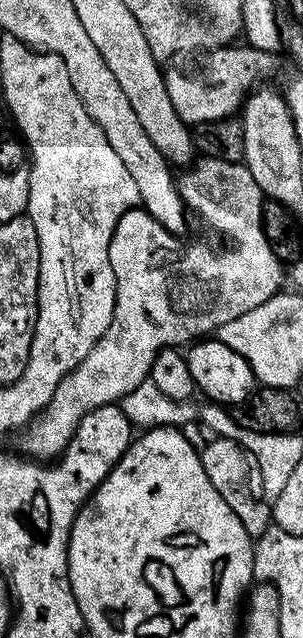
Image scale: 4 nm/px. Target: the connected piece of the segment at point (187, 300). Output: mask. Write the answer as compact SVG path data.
M202 158L183 172L186 173L180 176L177 186L187 209L194 211L195 208L208 223L214 224L216 231L223 232L234 243L234 249L231 252L217 252L206 244L185 244L182 238L160 226L160 222L156 222L156 218L149 216L141 206L123 214L120 222L116 222L116 230L108 246L108 262L114 275L112 322L92 346L90 353L67 376L62 377L60 386L56 386L41 415L21 433L21 451L27 457L57 457L74 437L78 423L89 412L105 404L118 404L129 392L136 390L136 386L147 383L152 362L163 348L186 346L195 338L217 333L224 322L232 322L232 318L240 318L240 314L248 314L248 310L256 310L256 306L267 304L283 287L284 265L276 258L276 254L272 254L268 238L264 238L264 197L245 163L233 164Z

